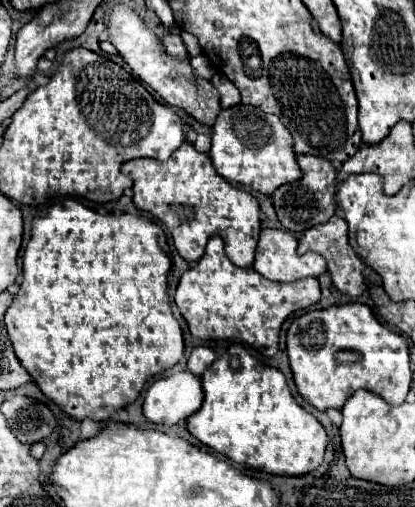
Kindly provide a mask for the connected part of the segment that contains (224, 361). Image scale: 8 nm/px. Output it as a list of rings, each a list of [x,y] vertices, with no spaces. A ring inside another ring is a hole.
[[[241,344],[229,346],[225,354],[221,354],[217,362],[213,362],[213,366],[201,376],[201,382],[205,400],[203,406],[189,416],[187,430],[205,446],[231,458],[237,464],[263,470],[275,476],[309,474],[323,462],[323,454],[329,442],[325,428],[317,422],[317,418],[311,412],[307,412],[295,402],[283,374],[277,368],[265,366],[259,360],[255,360]]]

